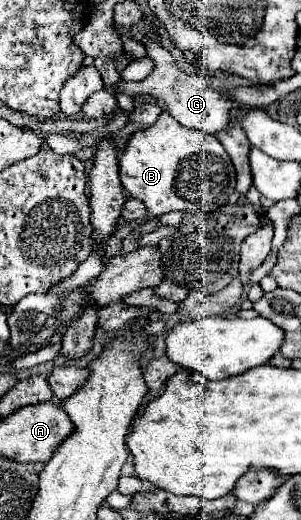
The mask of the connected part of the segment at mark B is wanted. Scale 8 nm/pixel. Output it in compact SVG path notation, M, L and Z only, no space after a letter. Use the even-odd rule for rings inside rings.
M166 110L152 126L136 130L128 138L120 154L120 178L124 192L146 204L148 218L172 210L218 210L234 192L236 184L234 166L220 140L206 132L184 128Z

